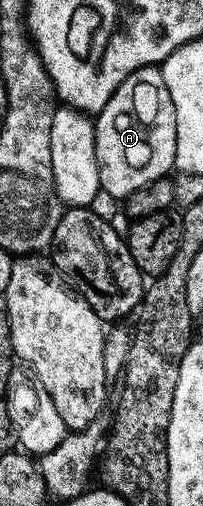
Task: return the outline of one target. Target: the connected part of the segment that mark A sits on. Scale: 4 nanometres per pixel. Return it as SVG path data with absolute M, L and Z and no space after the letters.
M145 66L132 72L132 76L116 88L108 104L96 115L94 143L99 187L119 200L167 177L174 170L176 108L158 66Z

